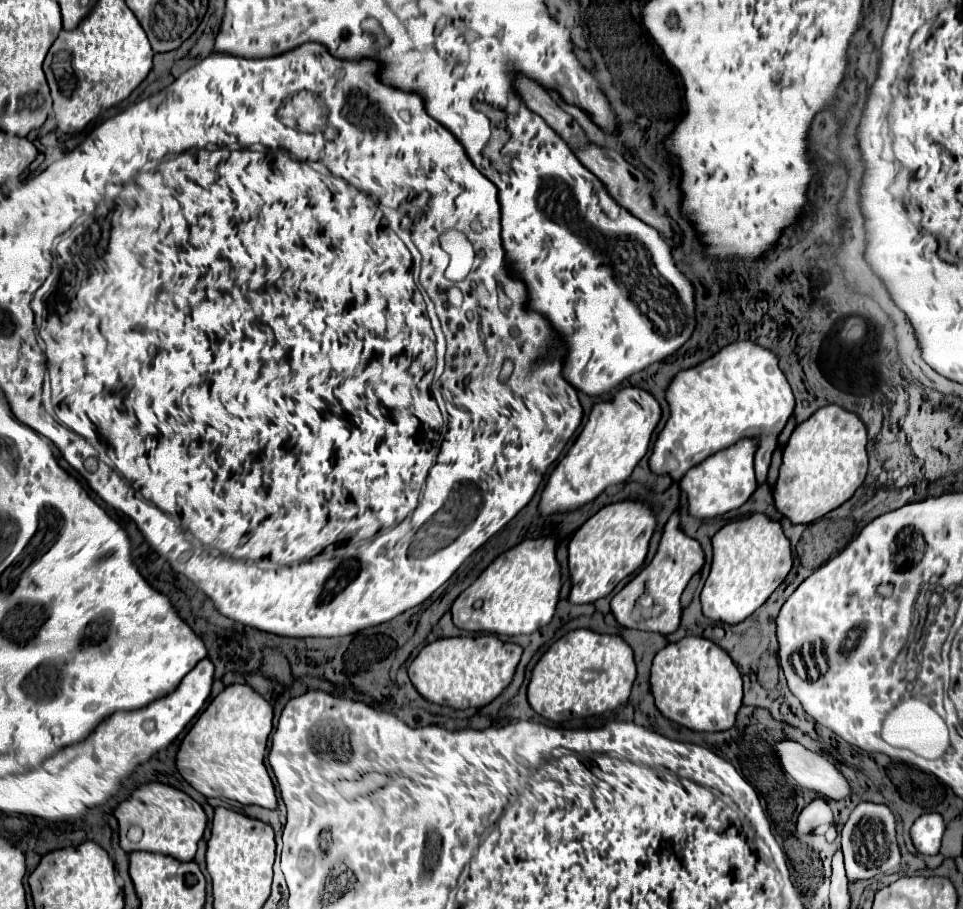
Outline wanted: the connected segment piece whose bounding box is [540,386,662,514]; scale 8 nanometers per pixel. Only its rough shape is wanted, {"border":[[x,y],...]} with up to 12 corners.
{"border":[[622,388],[594,404],[550,474],[542,514],[626,482],[662,408]]}

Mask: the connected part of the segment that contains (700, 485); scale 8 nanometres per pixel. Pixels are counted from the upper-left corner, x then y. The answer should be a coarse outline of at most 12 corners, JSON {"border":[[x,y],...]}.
{"border":[[742,438],[680,480],[696,518],[756,490],[758,440]]}

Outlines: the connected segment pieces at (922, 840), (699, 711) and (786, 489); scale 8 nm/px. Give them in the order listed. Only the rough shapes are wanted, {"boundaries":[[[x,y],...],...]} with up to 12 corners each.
{"boundaries":[[[936,812],[912,826],[916,850],[938,854],[946,824]],[[686,636],[654,656],[666,718],[732,728],[742,676],[726,650]],[[836,404],[792,432],[776,508],[810,524],[864,484],[868,432]]]}

